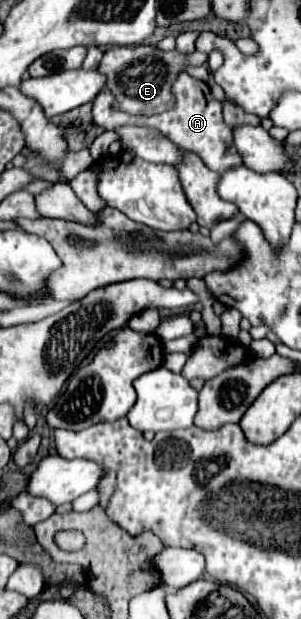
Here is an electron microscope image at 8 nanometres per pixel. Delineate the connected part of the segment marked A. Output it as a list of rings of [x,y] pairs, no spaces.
[[[180,72],[178,78],[172,82],[172,96],[174,96],[174,106],[162,114],[154,114],[154,116],[142,116],[142,114],[126,114],[122,110],[114,108],[114,94],[110,94],[110,90],[102,90],[96,100],[94,100],[94,108],[92,108],[92,116],[94,122],[106,130],[112,130],[114,126],[122,126],[122,124],[136,124],[136,126],[150,126],[160,130],[166,138],[170,138],[176,146],[190,150],[194,154],[198,154],[202,158],[202,162],[214,170],[228,170],[232,166],[242,164],[240,156],[236,154],[236,150],[232,148],[232,134],[230,128],[224,124],[222,120],[222,108],[220,102],[216,98],[206,98],[204,90],[200,88],[200,82],[192,76],[188,76],[186,72]]]

